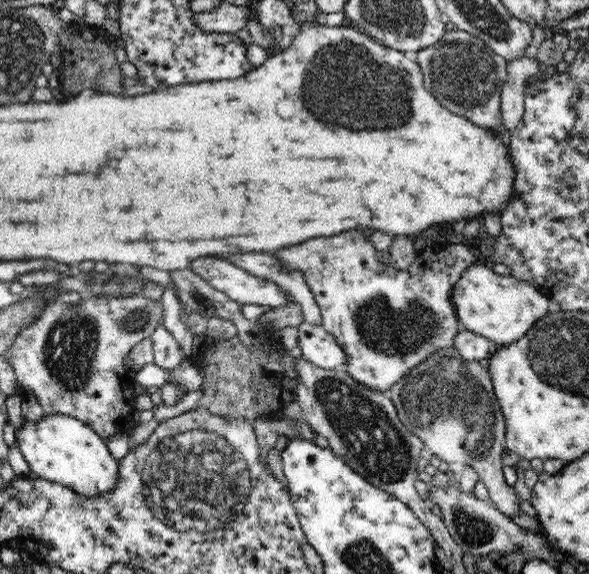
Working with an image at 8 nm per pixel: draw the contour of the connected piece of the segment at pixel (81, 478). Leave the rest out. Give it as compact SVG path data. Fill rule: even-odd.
M45 414L37 422L24 418L22 427L16 430L16 440L29 469L41 479L65 485L88 498L111 494L119 482L119 462L110 454L106 440L79 419L61 414Z

